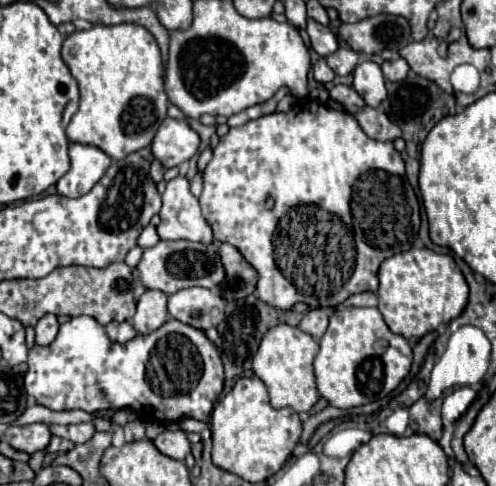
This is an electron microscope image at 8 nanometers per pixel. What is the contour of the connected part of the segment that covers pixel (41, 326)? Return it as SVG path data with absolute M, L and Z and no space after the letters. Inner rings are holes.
M45 314L45 316L37 322L35 332L37 332L35 342L37 342L39 346L49 346L49 344L55 340L57 332L59 332L59 322L57 322L57 316L53 316L53 314Z

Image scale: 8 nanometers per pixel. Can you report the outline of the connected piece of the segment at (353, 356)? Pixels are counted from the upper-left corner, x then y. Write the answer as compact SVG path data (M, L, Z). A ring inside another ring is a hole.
M337 308L315 358L317 390L335 408L363 406L391 394L409 374L411 360L407 338L393 334L377 308Z

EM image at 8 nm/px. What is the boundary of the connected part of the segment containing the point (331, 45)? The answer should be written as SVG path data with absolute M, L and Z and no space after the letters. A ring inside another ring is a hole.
M309 20L307 22L307 34L309 34L309 40L311 40L311 48L323 58L333 54L339 48L337 36L327 26L321 26L321 24Z

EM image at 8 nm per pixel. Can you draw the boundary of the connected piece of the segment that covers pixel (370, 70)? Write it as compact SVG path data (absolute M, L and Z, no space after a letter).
M371 60L357 64L357 68L353 70L353 88L371 108L377 108L383 102L383 98L387 98L383 72Z

